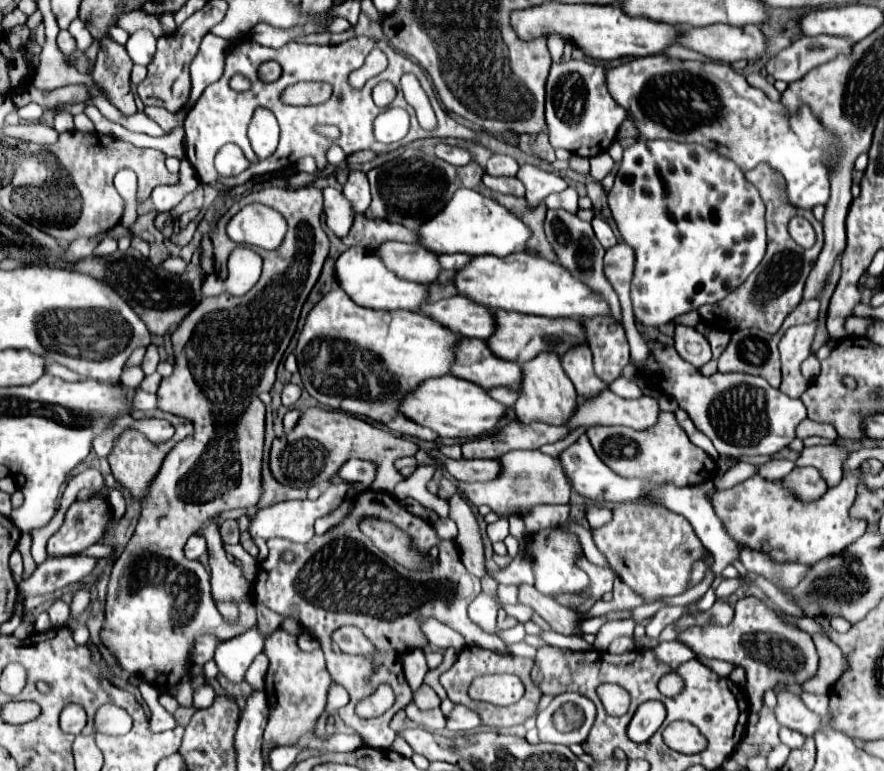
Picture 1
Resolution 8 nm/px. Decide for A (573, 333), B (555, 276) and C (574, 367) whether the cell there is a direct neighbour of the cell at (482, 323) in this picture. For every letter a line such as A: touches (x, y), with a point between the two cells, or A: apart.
A: touches (494, 325)
B: touches (475, 302)
C: apart

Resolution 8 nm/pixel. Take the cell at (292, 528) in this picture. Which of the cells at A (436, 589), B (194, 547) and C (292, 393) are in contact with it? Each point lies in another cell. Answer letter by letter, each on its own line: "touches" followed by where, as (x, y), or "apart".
A: touches (290, 540)
B: apart
C: apart

